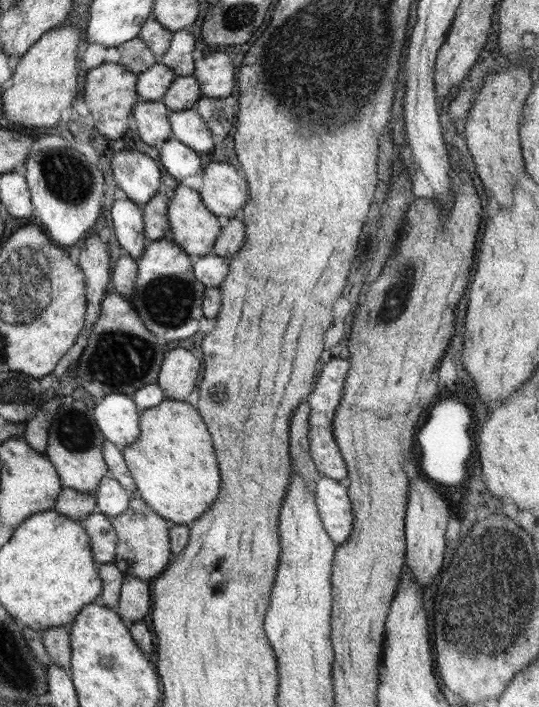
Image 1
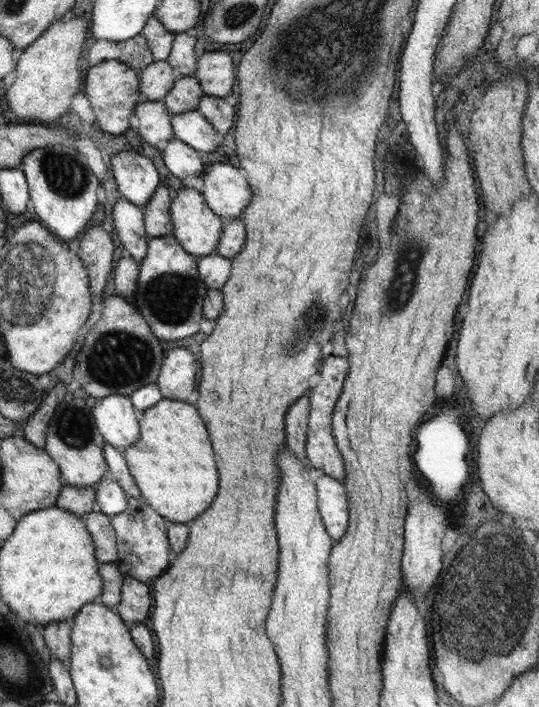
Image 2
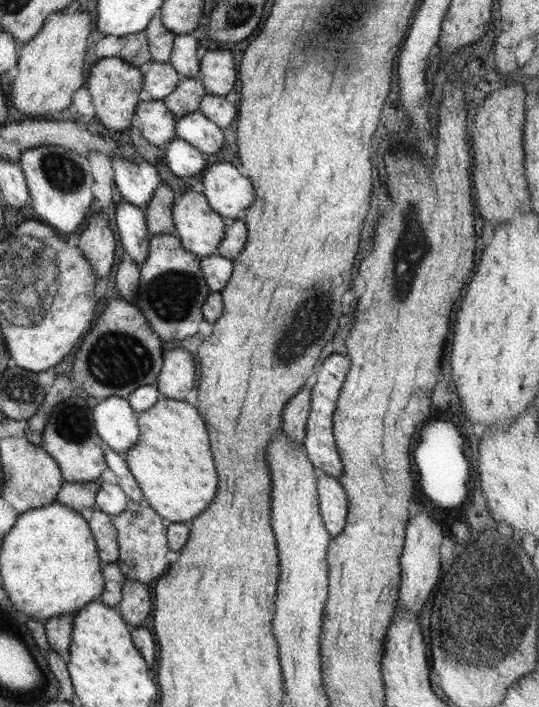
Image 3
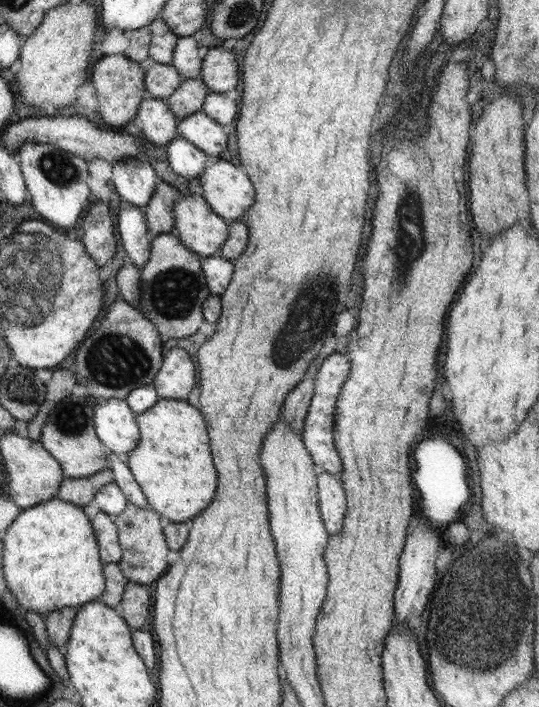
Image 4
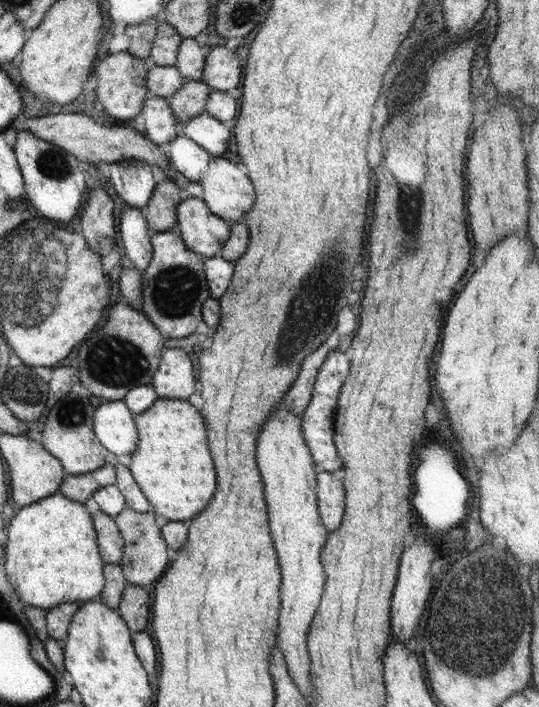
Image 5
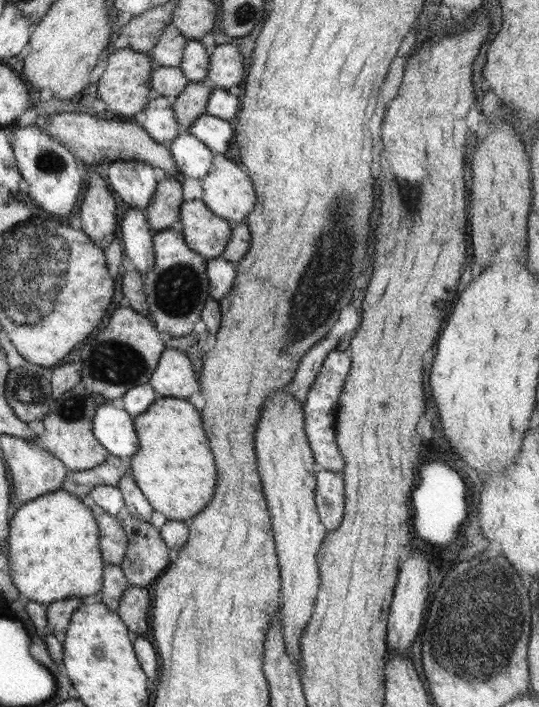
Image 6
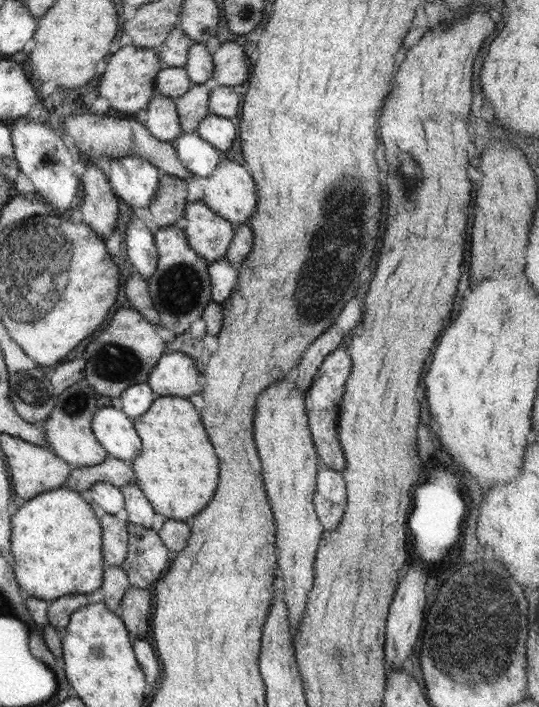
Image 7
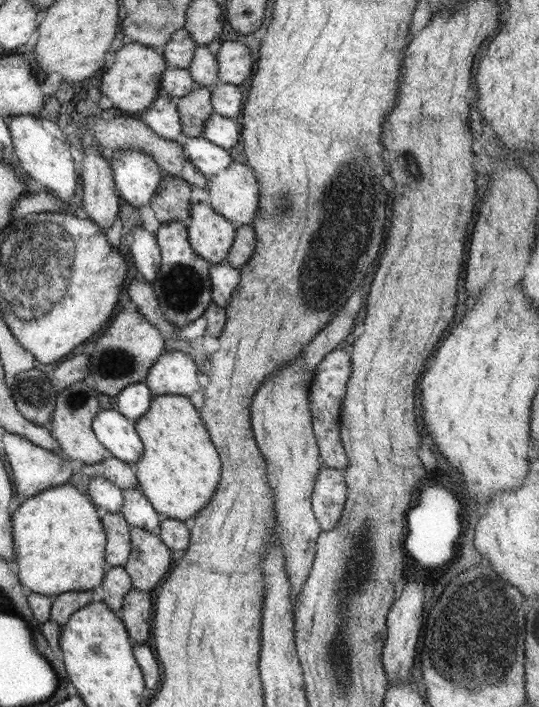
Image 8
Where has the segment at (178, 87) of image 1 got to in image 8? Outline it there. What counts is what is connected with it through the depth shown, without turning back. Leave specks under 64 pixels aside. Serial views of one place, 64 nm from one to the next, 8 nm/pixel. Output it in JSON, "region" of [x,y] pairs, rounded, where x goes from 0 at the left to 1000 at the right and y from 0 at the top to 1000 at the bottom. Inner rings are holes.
{"region":[[[365,124],[330,140],[328,151],[336,180],[345,192],[377,192],[377,181],[386,165],[395,160],[391,126]]]}

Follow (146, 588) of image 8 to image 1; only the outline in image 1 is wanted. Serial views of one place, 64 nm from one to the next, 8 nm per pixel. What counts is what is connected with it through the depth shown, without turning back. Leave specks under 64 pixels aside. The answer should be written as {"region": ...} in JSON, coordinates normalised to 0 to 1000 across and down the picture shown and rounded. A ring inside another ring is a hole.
{"region":[[[239,704],[237,721],[204,734],[217,752],[213,789],[223,809],[228,809],[232,815],[250,815],[269,822],[286,815],[297,815],[319,795],[315,784],[321,781],[314,765],[319,741],[286,724],[262,704]]]}

